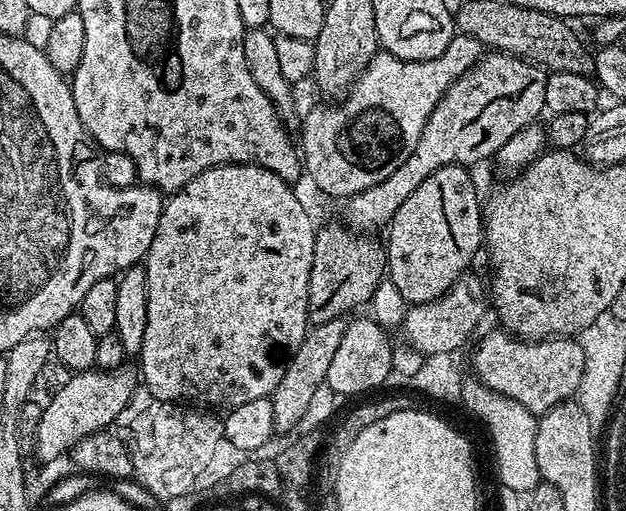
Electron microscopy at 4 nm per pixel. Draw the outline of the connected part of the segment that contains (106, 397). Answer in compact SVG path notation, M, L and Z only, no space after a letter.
M125 365L110 371L93 369L71 374L68 377L70 379L53 395L50 403L43 406L40 420L35 424L37 455L44 461L54 463L59 458L63 458L68 452L71 452L72 447L83 437L88 437L90 433L107 430L131 401L136 383L138 387L137 370L135 368L130 369L130 367Z

